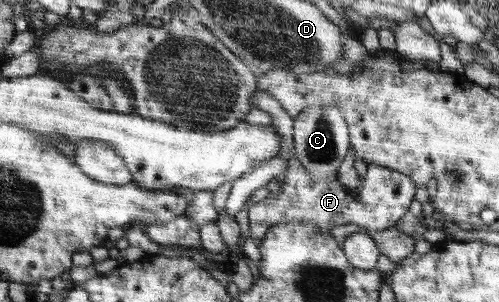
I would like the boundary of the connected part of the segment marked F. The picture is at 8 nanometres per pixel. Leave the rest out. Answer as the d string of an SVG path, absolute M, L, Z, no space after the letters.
M258 90L258 93L254 93L251 97L251 105L261 111L267 111L273 118L268 128L273 129L282 139L282 143L280 143L282 149L278 155L288 163L286 173L279 175L285 181L283 191L277 196L270 192L265 200L257 202L249 208L249 235L256 245L269 232L269 229L277 224L292 221L311 222L319 226L323 233L331 233L339 225L356 223L359 227L374 232L395 226L395 223L407 213L407 207L415 195L415 187L413 187L409 174L387 166L369 164L367 174L362 177L362 184L357 192L336 179L313 181L302 162L298 160L297 150L294 148L294 118L286 112L286 109L283 109L278 98Z

